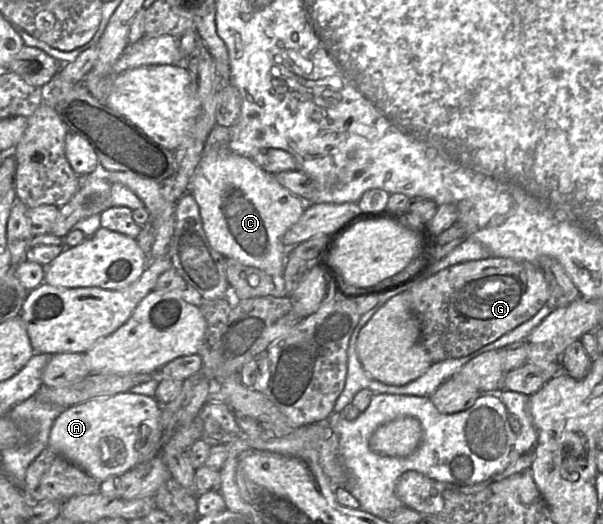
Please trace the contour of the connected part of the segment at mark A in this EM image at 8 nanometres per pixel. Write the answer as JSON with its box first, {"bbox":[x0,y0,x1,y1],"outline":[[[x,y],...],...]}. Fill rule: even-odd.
{"bbox":[48,391,162,482],"outline":[[[130,391],[65,408],[50,431],[48,448],[99,482],[121,475],[161,451],[162,406],[155,397]]]}

